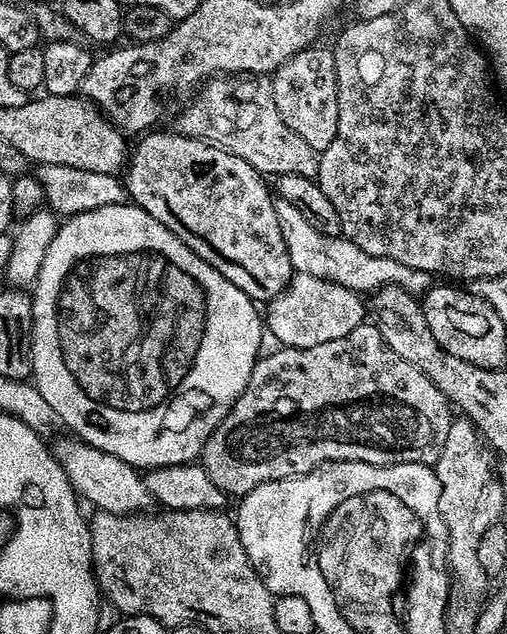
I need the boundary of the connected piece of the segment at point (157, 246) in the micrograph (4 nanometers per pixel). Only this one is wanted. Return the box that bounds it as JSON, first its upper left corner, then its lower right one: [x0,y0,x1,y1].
[31,202,263,471]

